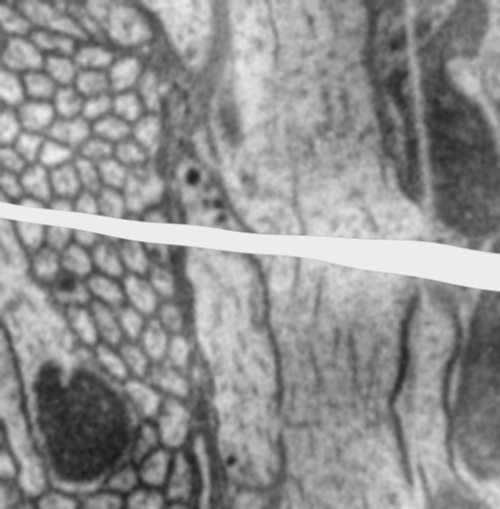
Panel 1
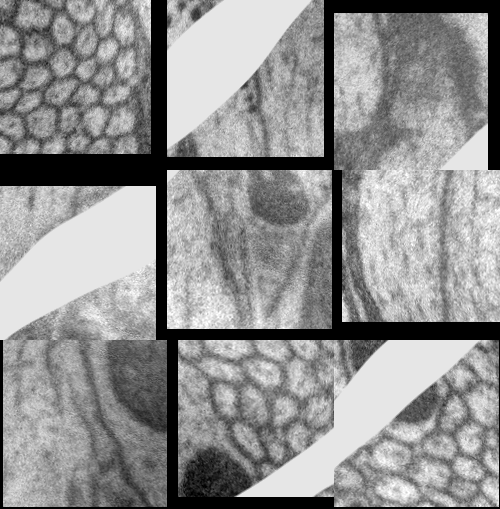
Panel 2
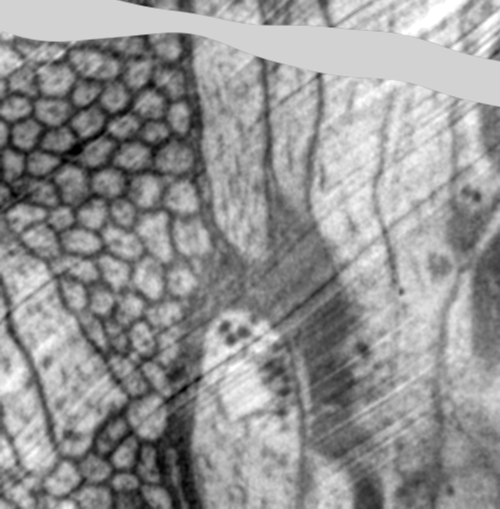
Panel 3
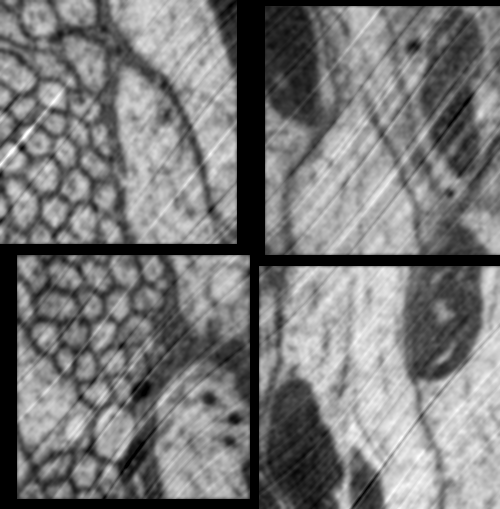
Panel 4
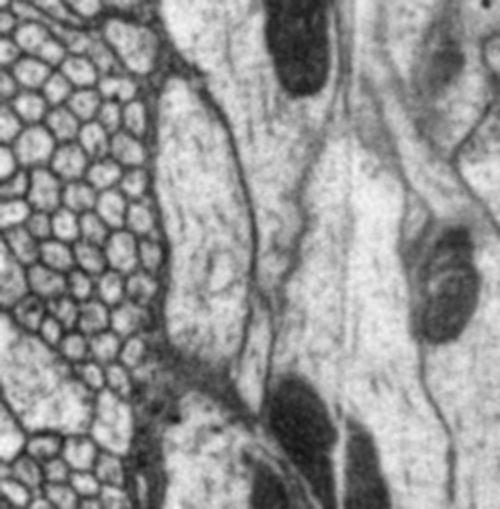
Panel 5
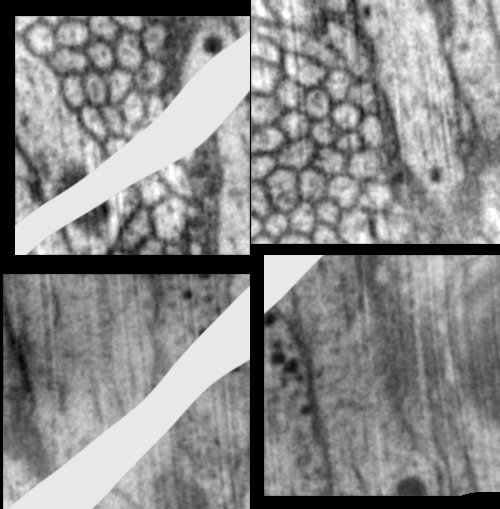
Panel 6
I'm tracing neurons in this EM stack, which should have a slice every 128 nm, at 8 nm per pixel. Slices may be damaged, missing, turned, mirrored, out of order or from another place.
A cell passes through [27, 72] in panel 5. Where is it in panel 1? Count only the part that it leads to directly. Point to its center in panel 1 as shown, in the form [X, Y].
[20, 55]

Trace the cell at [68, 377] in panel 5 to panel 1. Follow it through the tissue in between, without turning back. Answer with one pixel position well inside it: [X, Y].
[78, 417]

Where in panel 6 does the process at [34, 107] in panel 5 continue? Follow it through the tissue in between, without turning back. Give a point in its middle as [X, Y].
[262, 109]

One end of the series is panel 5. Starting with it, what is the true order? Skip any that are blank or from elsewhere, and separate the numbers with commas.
5, 4, 3, 6, 2, 1

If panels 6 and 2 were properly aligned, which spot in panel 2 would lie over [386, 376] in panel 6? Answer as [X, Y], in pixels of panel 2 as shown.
[27, 340]

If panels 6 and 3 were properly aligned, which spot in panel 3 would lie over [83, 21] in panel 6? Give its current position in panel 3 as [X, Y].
[88, 224]

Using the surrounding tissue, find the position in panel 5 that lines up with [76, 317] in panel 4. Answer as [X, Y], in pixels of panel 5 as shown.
[61, 284]

